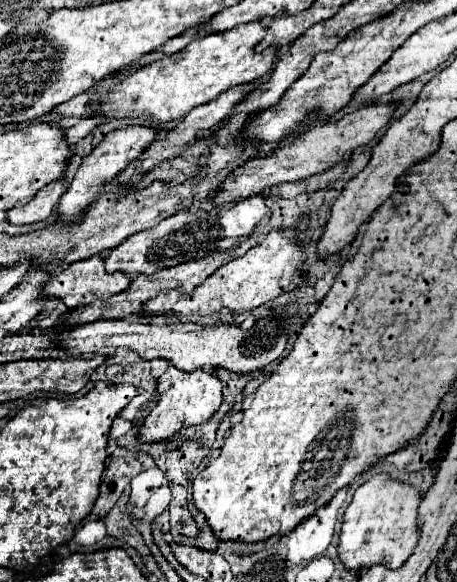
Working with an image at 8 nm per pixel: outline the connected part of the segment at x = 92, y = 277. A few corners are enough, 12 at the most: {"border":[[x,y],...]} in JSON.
{"border":[[105,254],[73,262],[45,284],[65,306],[93,304],[127,290],[127,272],[109,274]]}

